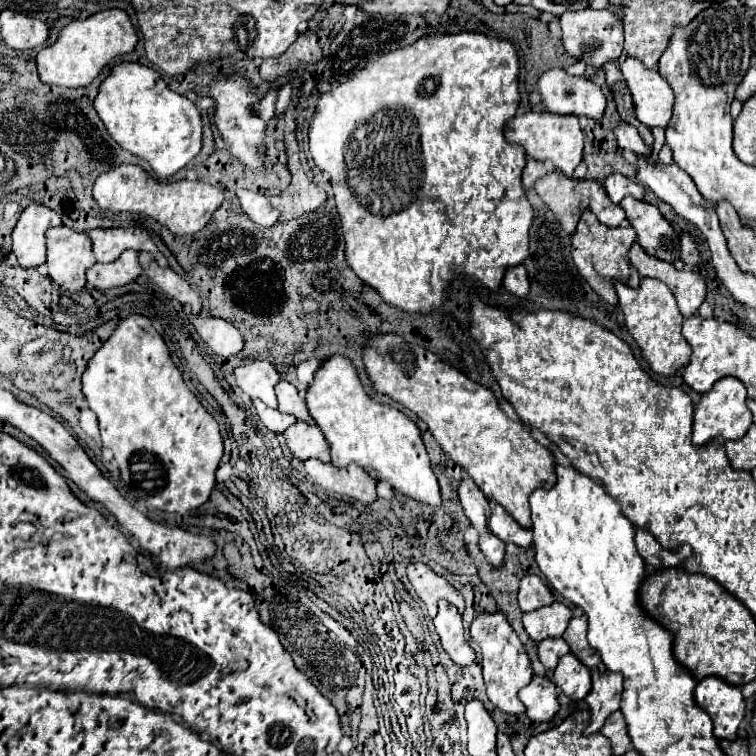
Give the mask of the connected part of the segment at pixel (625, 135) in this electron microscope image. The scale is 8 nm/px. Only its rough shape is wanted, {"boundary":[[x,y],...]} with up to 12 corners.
{"boundary":[[620,121],[614,127],[618,147],[638,155],[652,149],[640,139],[636,127]]}

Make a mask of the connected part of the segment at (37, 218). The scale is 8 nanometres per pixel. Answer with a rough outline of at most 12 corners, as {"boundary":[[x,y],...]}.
{"boundary":[[28,205],[12,231],[22,267],[46,261],[44,231],[62,223],[42,205]]}

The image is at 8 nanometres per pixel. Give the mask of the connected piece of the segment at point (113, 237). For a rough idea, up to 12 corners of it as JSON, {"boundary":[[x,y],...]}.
{"boundary":[[140,227],[90,229],[98,263],[122,251],[148,251],[166,267],[164,255]]}

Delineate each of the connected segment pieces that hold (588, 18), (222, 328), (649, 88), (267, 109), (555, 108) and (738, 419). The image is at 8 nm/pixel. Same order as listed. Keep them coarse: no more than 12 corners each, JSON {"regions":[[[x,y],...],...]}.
{"regions":[[[564,11],[568,55],[600,69],[618,59],[622,23],[610,11]],[[216,317],[190,319],[220,357],[242,351],[240,331]],[[626,57],[620,71],[636,117],[666,127],[674,103],[658,71]],[[272,87],[262,99],[260,115],[270,121],[276,111],[278,89]],[[564,69],[544,71],[538,93],[546,111],[598,119],[604,93]],[[720,379],[694,409],[692,443],[740,439],[746,387]]]}

